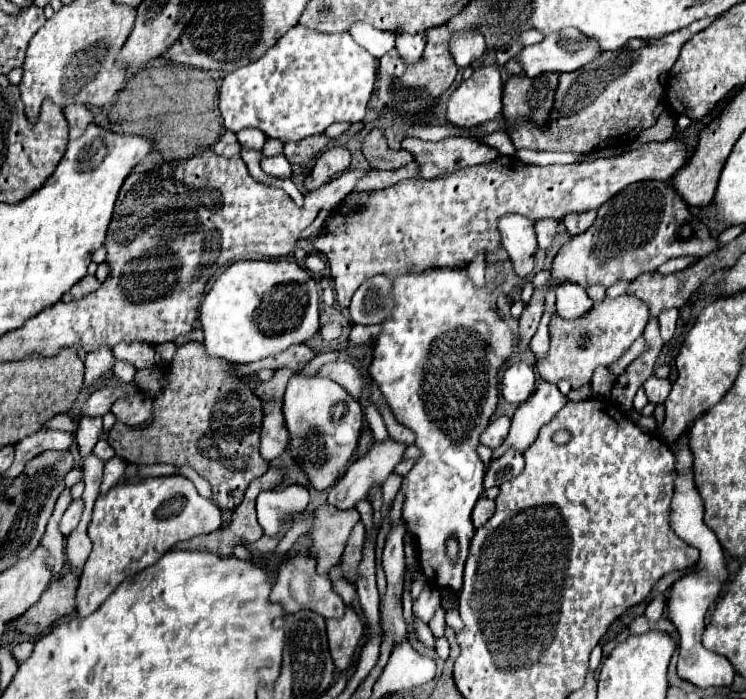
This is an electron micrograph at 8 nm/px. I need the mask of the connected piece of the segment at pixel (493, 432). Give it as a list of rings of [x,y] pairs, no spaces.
[[[502,415],[502,417],[494,419],[488,425],[488,429],[480,435],[480,443],[490,447],[490,449],[496,449],[496,447],[500,447],[504,443],[504,439],[508,435],[508,429],[510,429],[510,417]]]

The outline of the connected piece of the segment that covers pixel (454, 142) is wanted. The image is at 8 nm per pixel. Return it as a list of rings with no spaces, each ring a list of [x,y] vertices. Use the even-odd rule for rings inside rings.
[[[408,137],[402,141],[402,145],[420,165],[418,177],[422,179],[432,179],[442,171],[456,171],[468,165],[488,163],[498,157],[496,149],[472,137],[446,137],[438,143]]]

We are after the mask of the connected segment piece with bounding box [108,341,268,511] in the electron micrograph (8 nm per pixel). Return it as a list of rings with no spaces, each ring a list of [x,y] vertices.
[[[188,341],[176,347],[174,359],[164,369],[164,387],[154,397],[152,403],[152,421],[144,427],[130,427],[122,421],[116,421],[108,431],[108,443],[114,447],[116,455],[126,463],[150,465],[150,463],[170,463],[170,465],[188,465],[200,477],[212,485],[210,501],[226,511],[226,497],[232,505],[240,505],[244,491],[252,479],[262,477],[268,469],[268,463],[260,455],[260,429],[262,429],[262,405],[264,401],[254,393],[252,383],[260,381],[258,373],[236,375],[232,373],[234,365],[224,359],[208,357],[204,345],[198,341]]]

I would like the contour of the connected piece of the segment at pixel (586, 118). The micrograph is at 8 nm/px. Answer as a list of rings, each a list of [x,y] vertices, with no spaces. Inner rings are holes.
[[[718,17],[694,21],[692,25],[664,35],[662,39],[630,39],[626,47],[600,53],[594,61],[574,73],[562,73],[548,129],[538,131],[532,123],[518,123],[510,135],[514,147],[534,151],[592,153],[608,147],[624,147],[636,141],[640,131],[656,123],[652,113],[664,91],[658,75],[668,73],[678,59],[682,45],[716,19]]]

